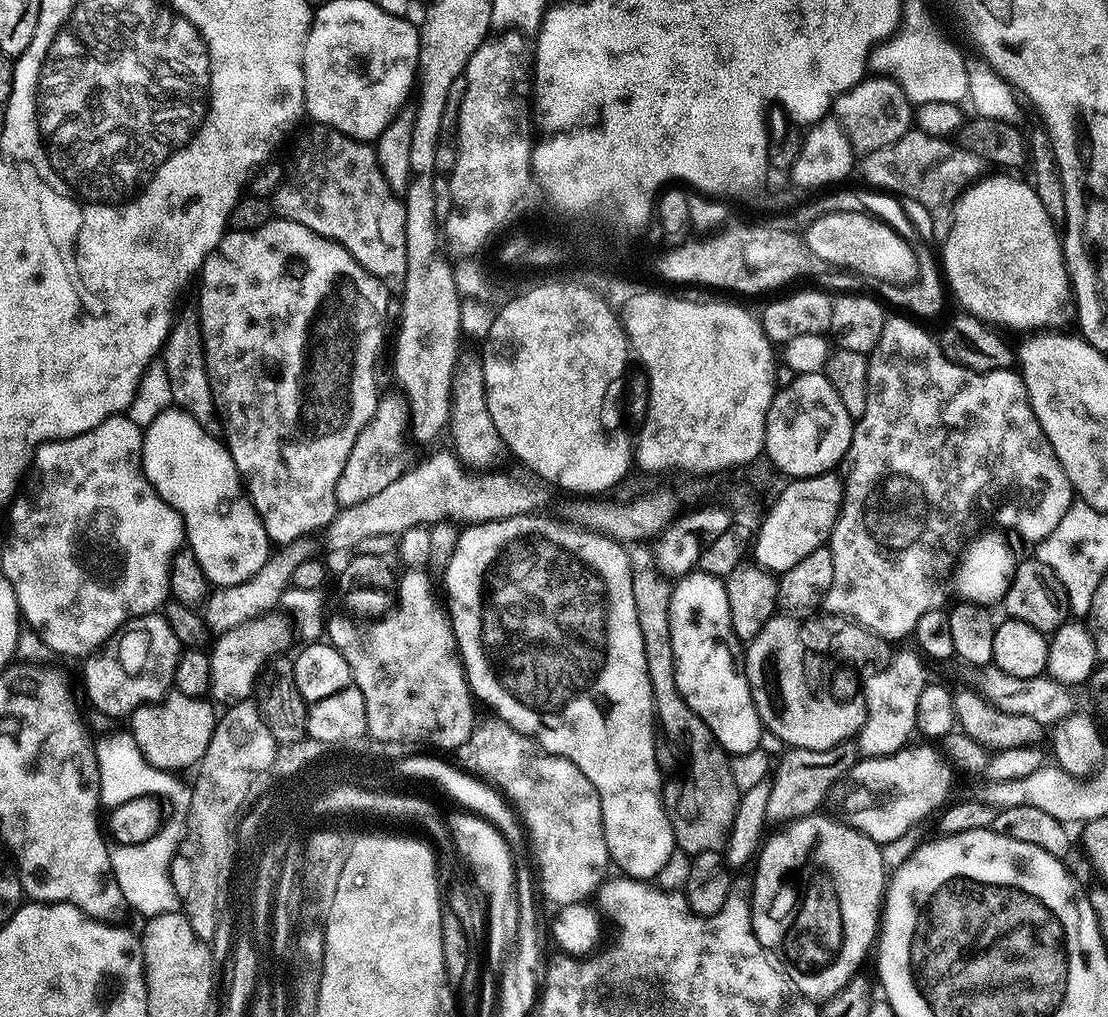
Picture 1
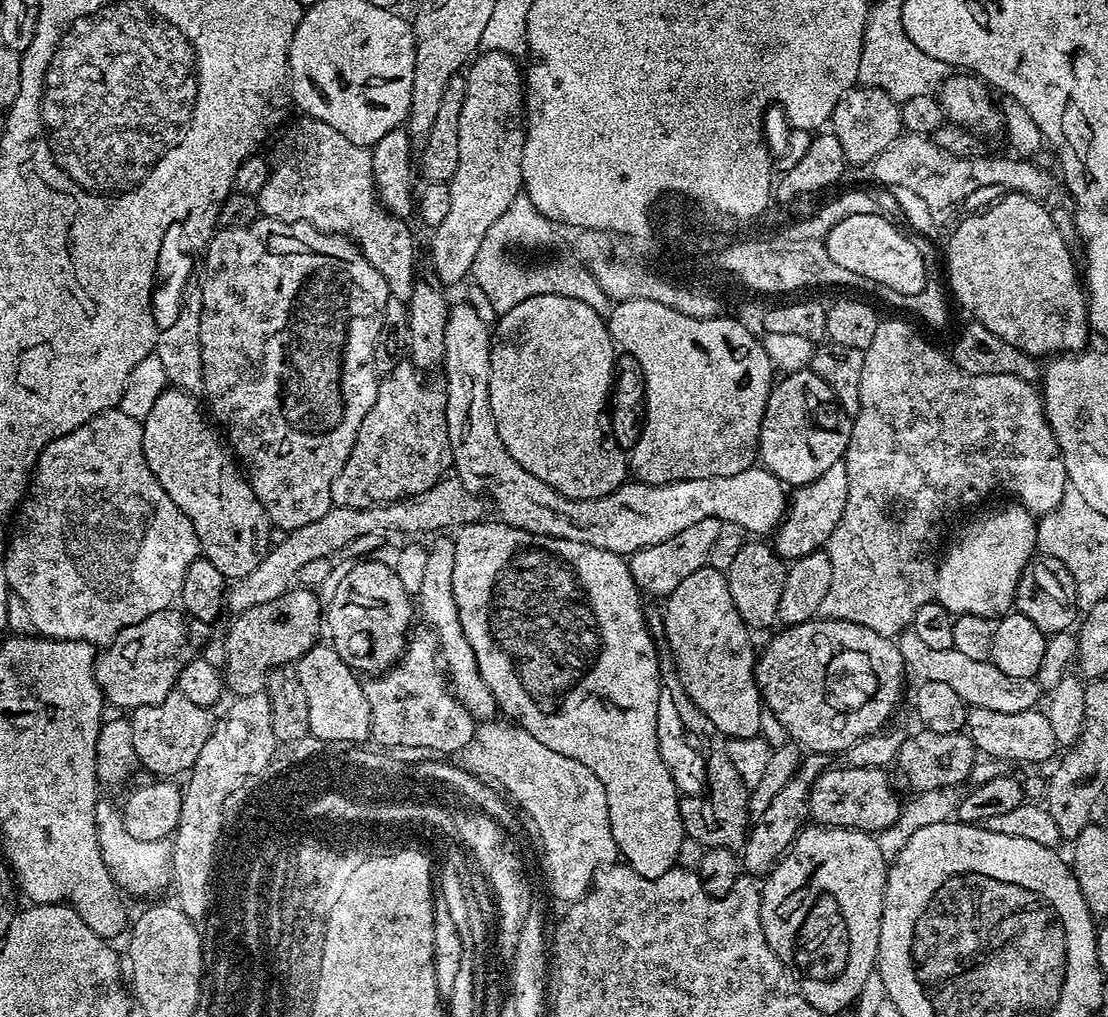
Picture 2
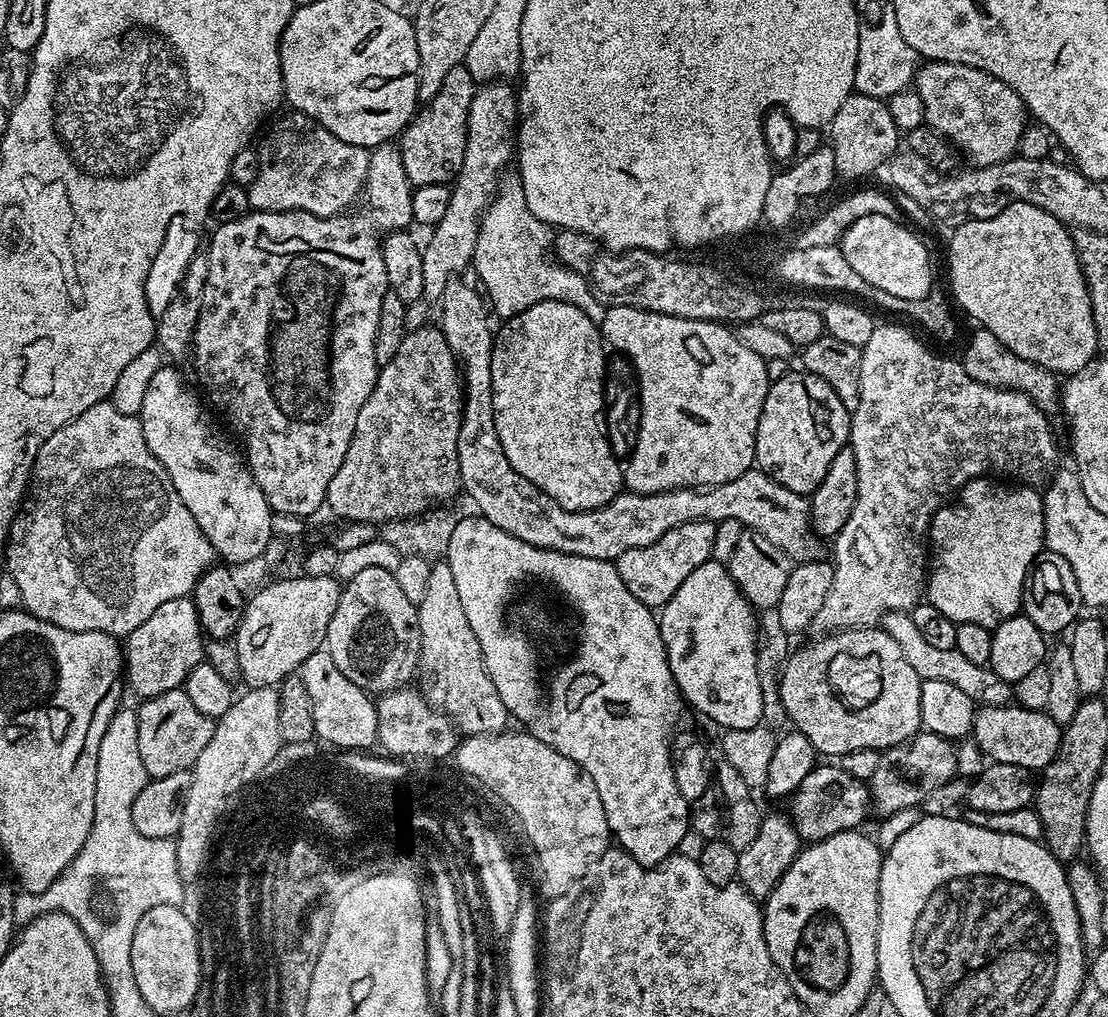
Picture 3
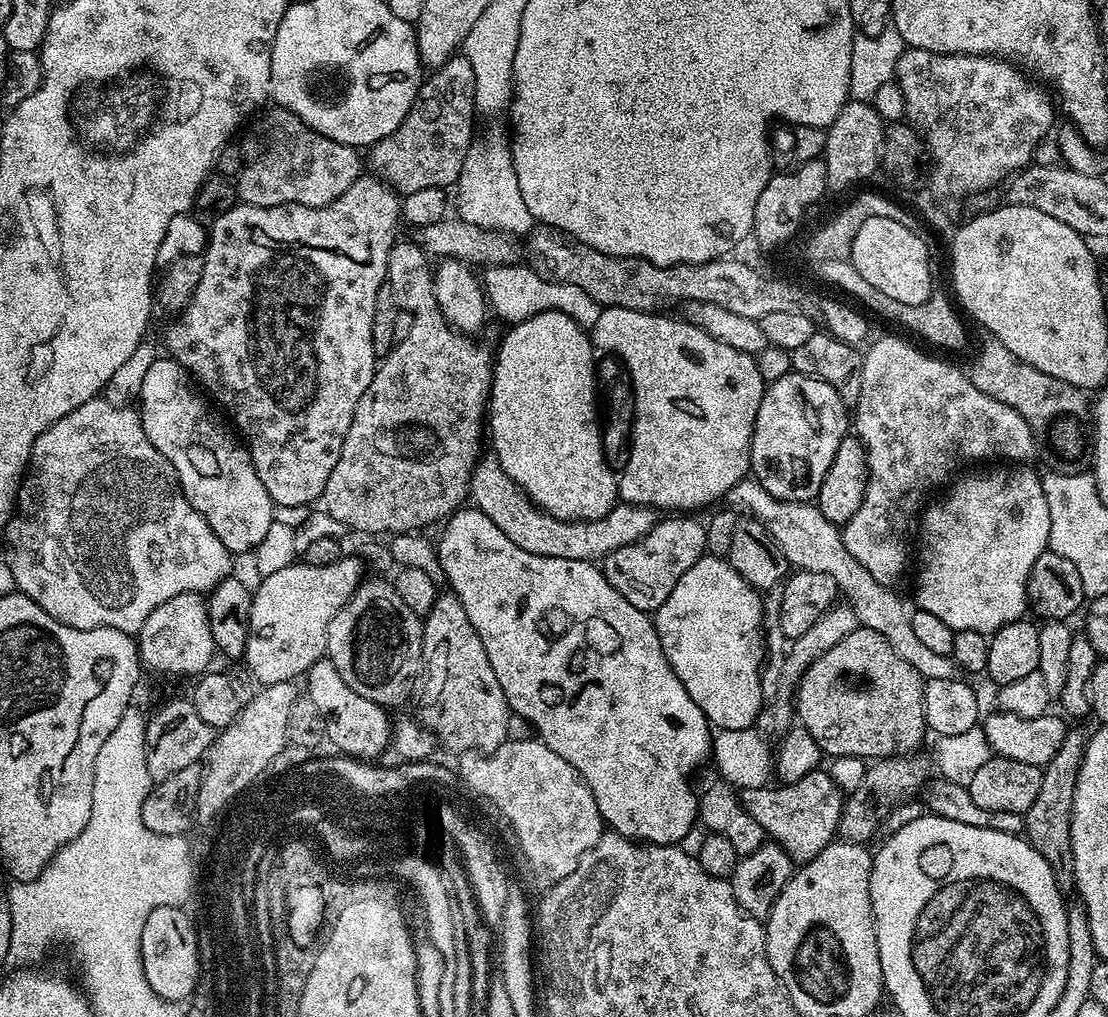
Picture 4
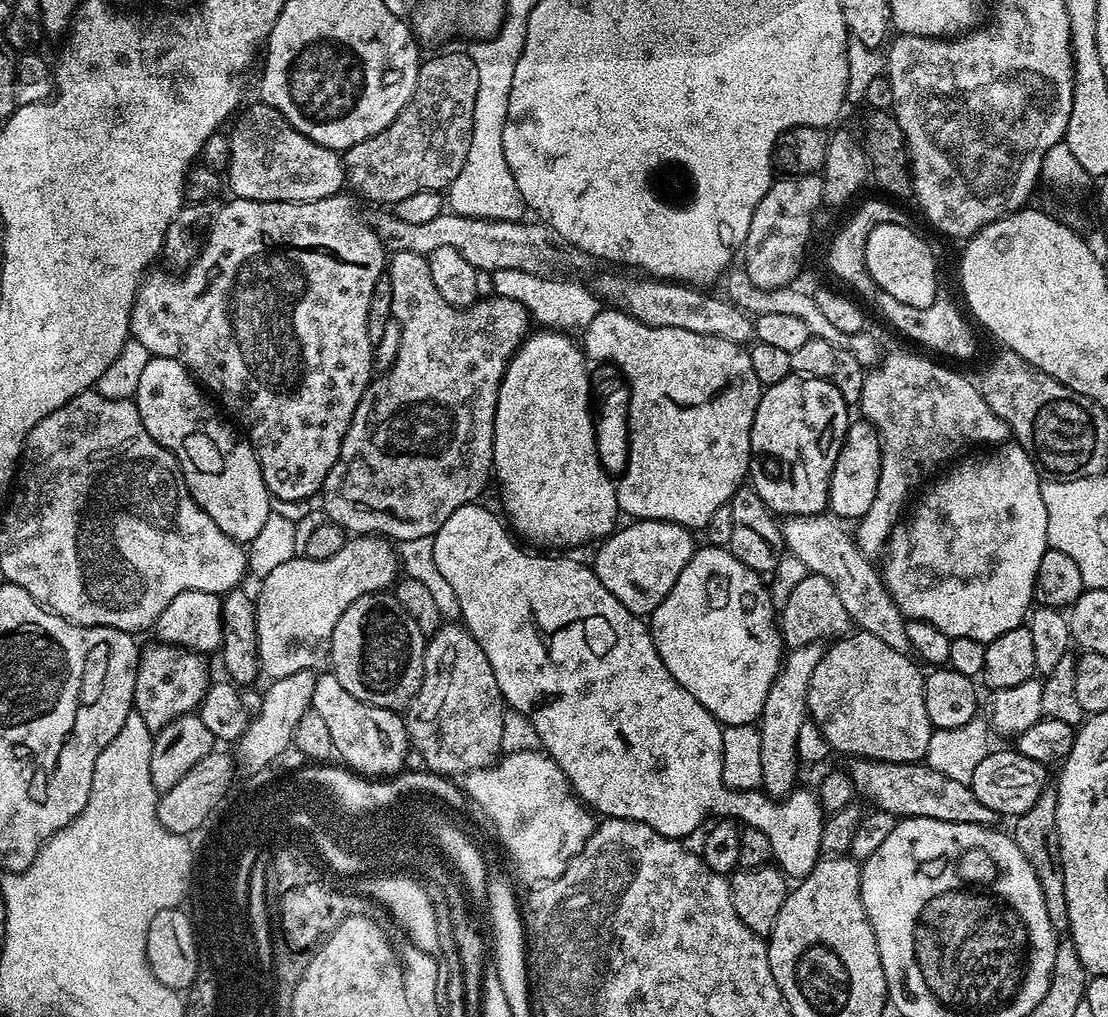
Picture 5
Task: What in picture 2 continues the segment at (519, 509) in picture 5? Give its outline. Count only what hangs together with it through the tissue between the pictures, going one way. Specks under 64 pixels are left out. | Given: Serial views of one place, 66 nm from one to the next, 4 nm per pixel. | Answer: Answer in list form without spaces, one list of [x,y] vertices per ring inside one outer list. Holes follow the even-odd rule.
[[[542,294],[538,297],[528,298],[526,301],[521,302],[514,309],[508,313],[501,315],[494,324],[494,335],[492,337],[492,349],[490,350],[490,410],[494,410],[494,422],[498,426],[498,438],[502,438],[502,446],[506,446],[506,450],[510,450],[510,454],[514,458],[514,462],[518,462],[518,466],[522,466],[526,470],[530,470],[530,474],[534,474],[534,478],[542,478],[542,482],[546,482],[546,486],[550,486],[555,492],[560,492],[564,496],[569,496],[571,500],[593,500],[599,496],[605,496],[614,491],[615,488],[620,487],[625,483],[630,476],[630,464],[626,459],[625,449],[618,446],[618,442],[614,438],[610,424],[610,393],[612,390],[612,382],[614,379],[614,373],[616,370],[616,358],[618,355],[618,349],[615,344],[612,343],[612,335],[608,329],[608,322],[605,317],[600,316],[590,306],[584,302],[580,302],[578,298],[566,298],[560,294]]]

